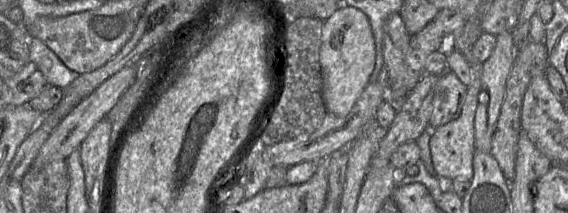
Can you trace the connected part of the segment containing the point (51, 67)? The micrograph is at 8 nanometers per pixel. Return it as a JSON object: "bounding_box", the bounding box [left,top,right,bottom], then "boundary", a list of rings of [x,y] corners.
{"bounding_box":[30,38,80,89],"boundary":[[[30,38],[30,62],[35,63],[48,84],[65,89],[80,74],[69,69],[40,39]]]}

